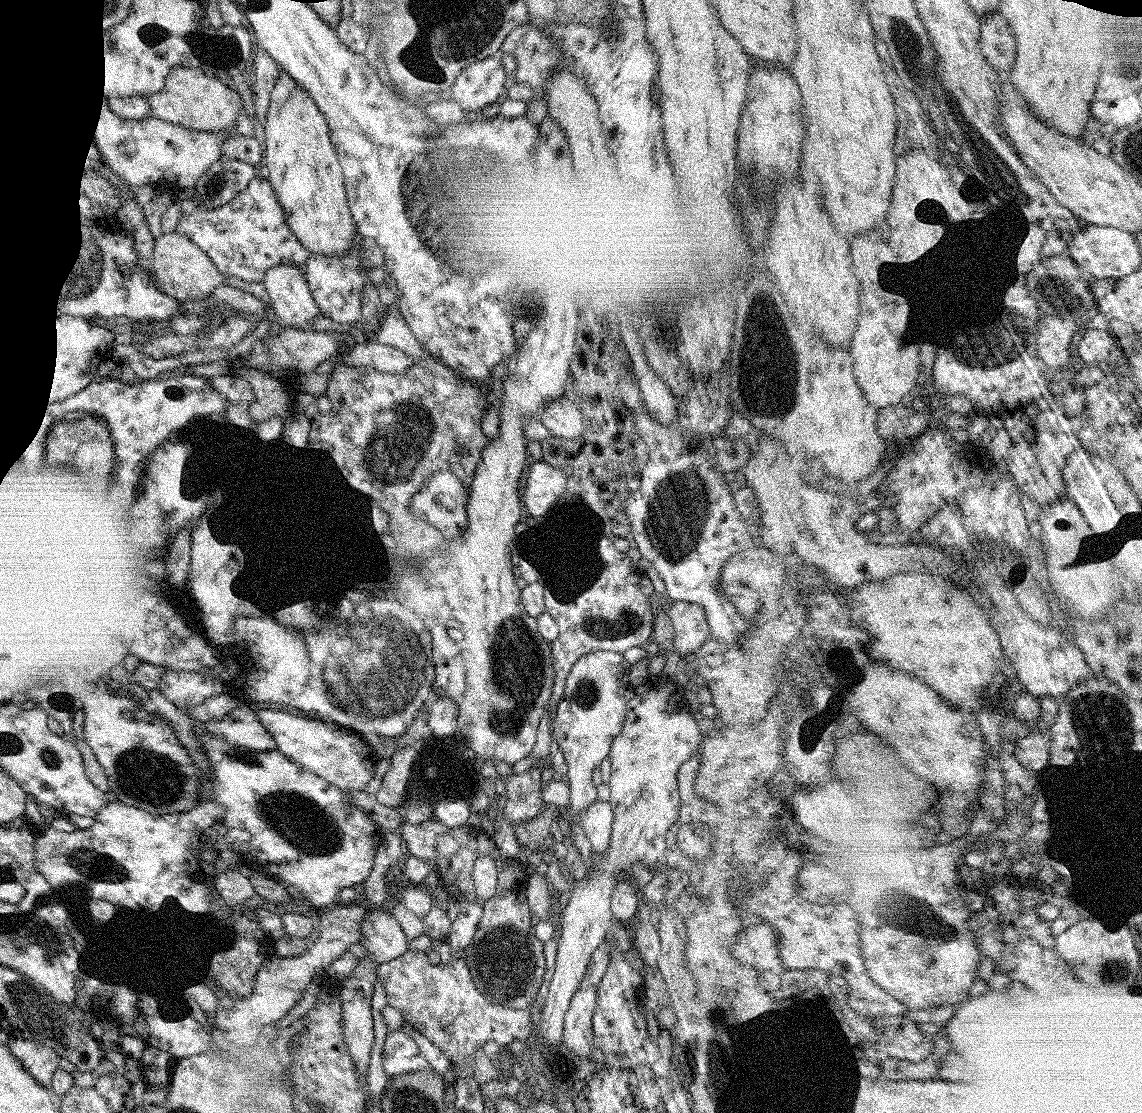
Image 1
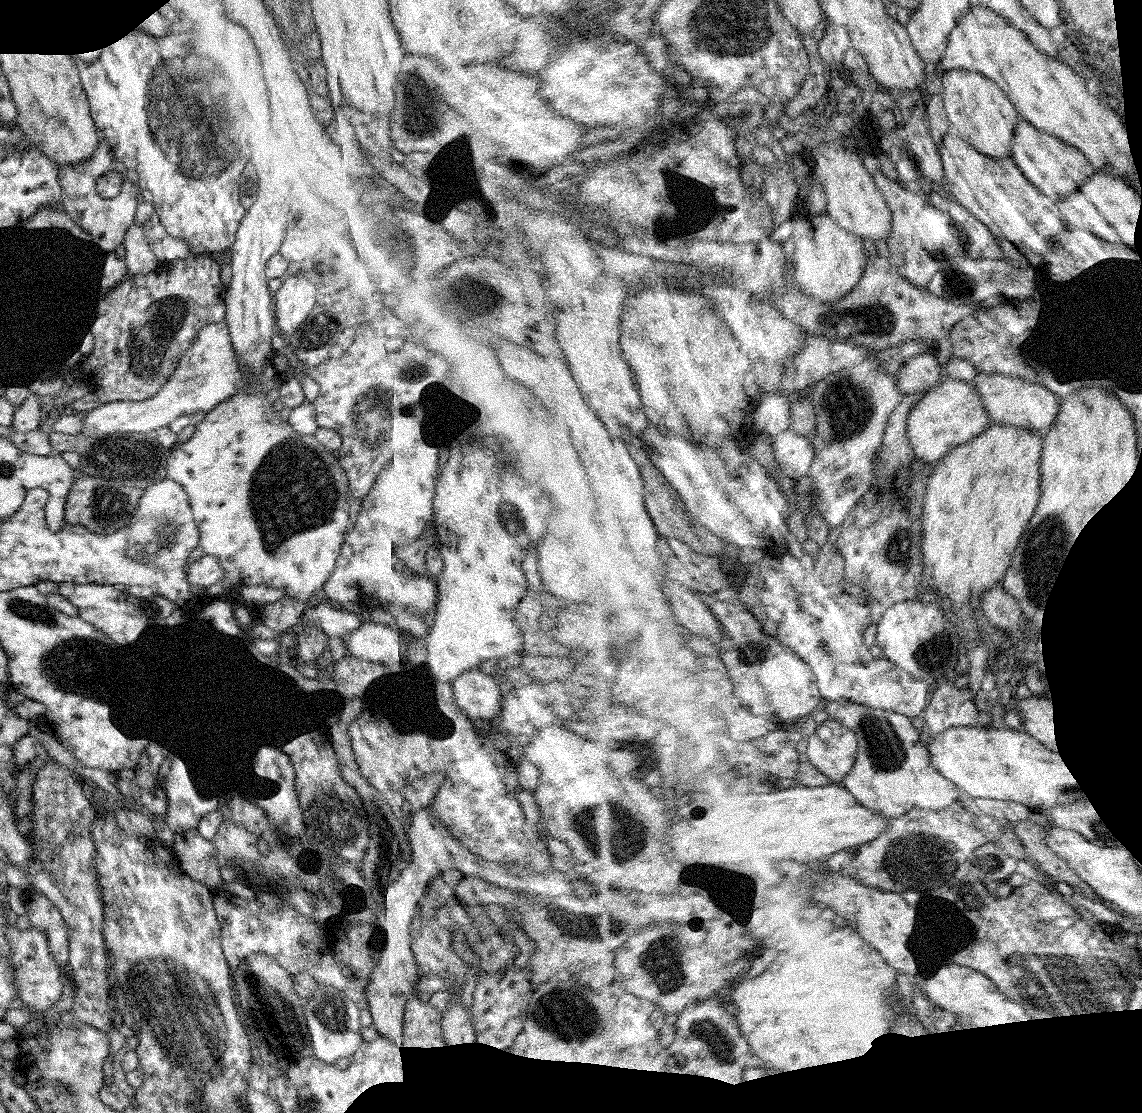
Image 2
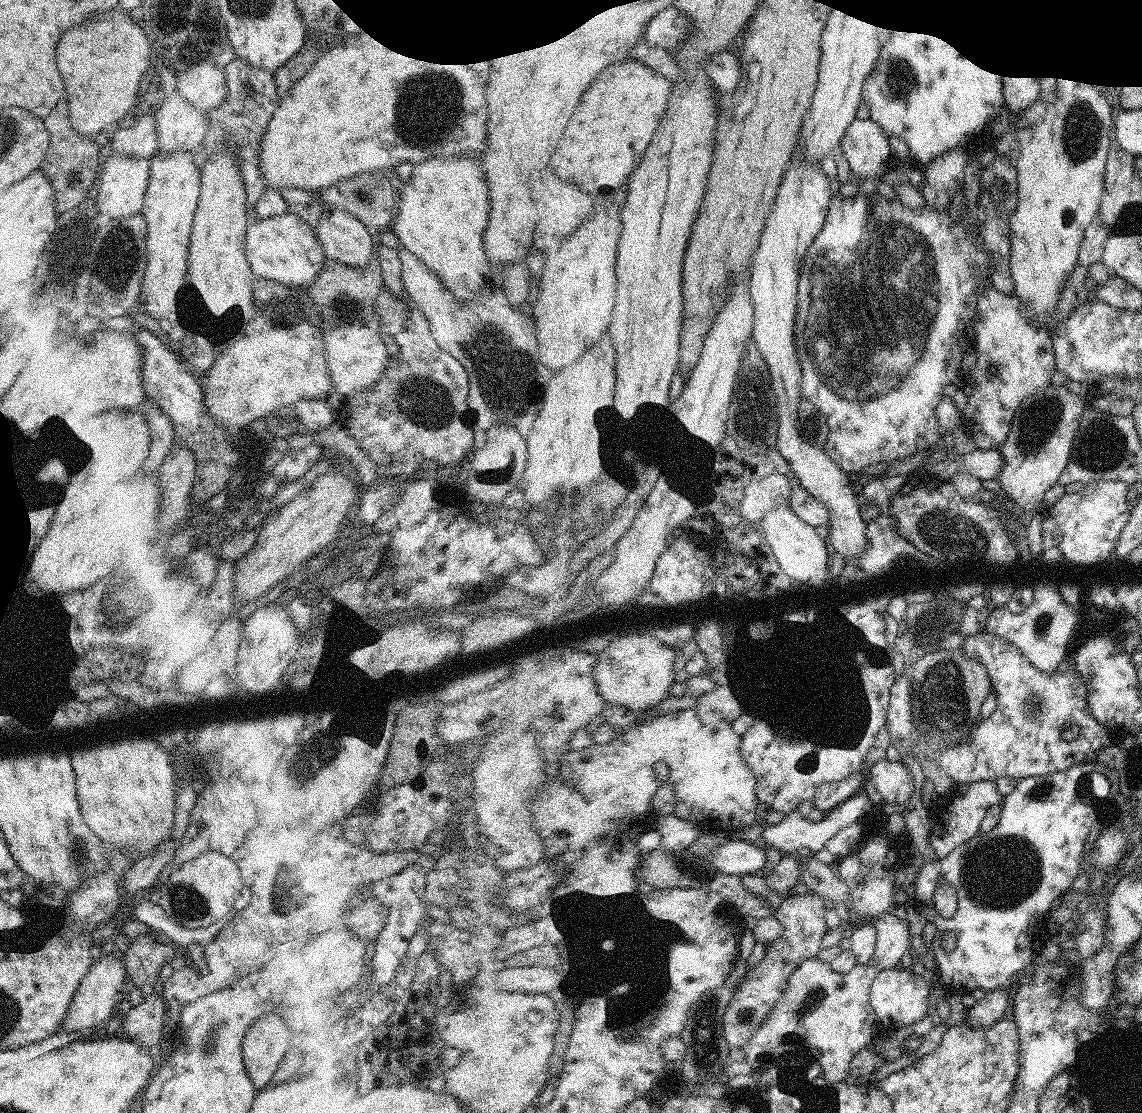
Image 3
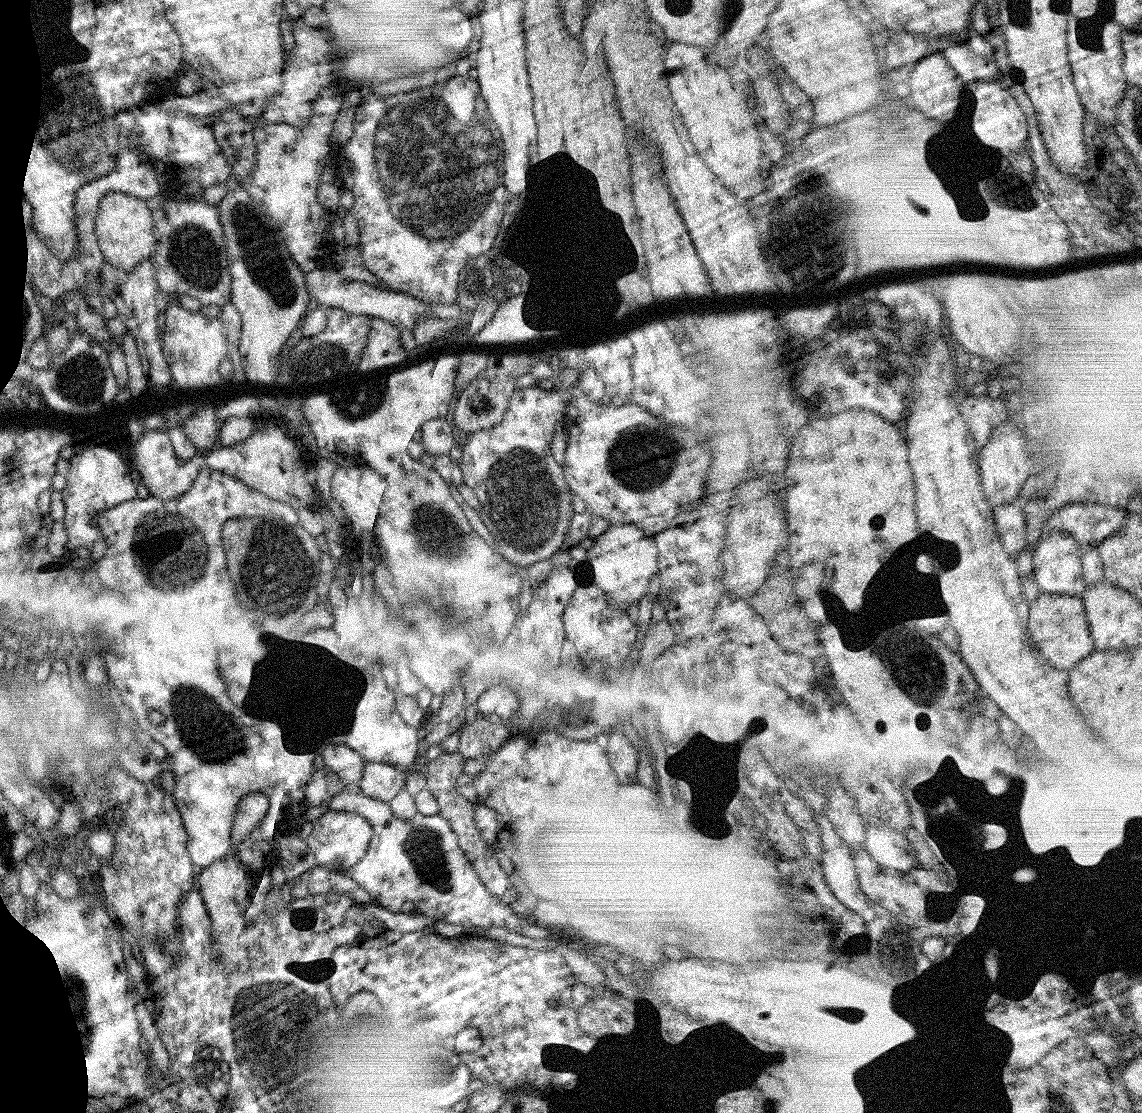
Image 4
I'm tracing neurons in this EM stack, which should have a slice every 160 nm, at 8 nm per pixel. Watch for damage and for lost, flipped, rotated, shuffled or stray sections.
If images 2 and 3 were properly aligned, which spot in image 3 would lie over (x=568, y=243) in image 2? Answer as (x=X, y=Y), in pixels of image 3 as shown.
(x=507, y=598)

